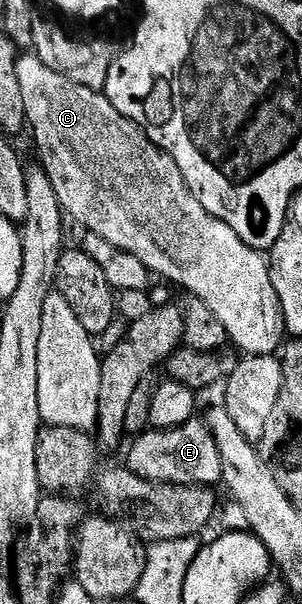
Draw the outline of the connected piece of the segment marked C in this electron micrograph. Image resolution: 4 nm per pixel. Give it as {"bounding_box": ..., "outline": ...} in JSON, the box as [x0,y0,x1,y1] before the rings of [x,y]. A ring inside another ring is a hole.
{"bounding_box":[16,53,286,356],"outline":[[[35,53],[21,54],[16,64],[28,127],[40,150],[39,162],[58,193],[65,216],[77,219],[85,232],[93,231],[118,249],[136,255],[153,276],[161,275],[161,280],[177,288],[185,287],[192,299],[203,301],[210,313],[222,321],[231,346],[241,347],[245,356],[276,355],[285,346],[286,332],[269,260],[246,245],[230,225],[206,210],[202,201],[194,197],[190,185],[186,185],[186,177],[182,177],[175,161],[154,145],[138,124],[122,117],[104,94],[62,77]]]}

